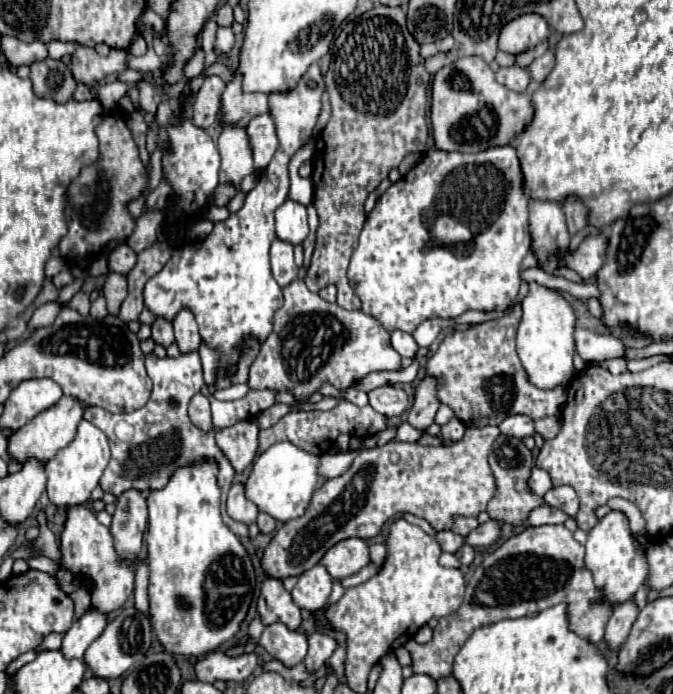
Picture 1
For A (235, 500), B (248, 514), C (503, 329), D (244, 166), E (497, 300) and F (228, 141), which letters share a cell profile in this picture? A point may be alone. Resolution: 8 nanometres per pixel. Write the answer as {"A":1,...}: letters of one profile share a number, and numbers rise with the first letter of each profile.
{"A":1,"B":1,"C":2,"D":3,"E":4,"F":3}

